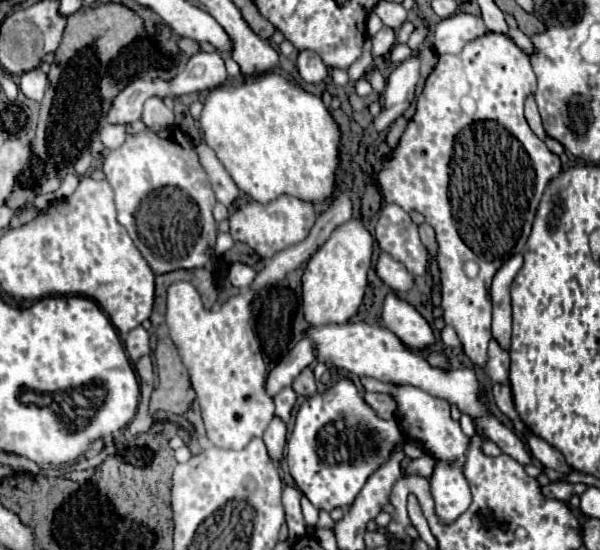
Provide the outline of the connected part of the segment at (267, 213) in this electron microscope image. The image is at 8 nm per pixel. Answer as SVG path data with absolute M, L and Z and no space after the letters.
M281 195L269 203L257 203L249 199L229 217L229 233L235 241L249 245L261 259L271 259L275 253L303 241L309 235L315 219L317 211L311 201L301 201L289 195Z

